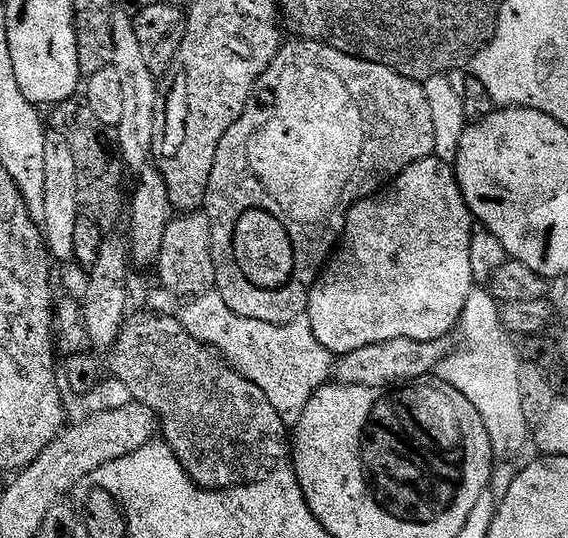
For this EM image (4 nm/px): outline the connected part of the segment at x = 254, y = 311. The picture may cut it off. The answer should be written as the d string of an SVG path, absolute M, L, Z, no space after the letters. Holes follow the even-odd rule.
M301 38L285 42L269 68L258 78L243 115L222 137L205 193L204 214L210 223L214 289L228 307L229 296L235 298L236 307L232 311L238 313L238 317L272 325L292 324L307 314L309 293L322 272L318 267L317 271L308 271L308 283L304 283L300 291L296 291L295 269L292 269L289 281L281 289L258 289L246 279L237 262L236 227L248 210L275 210L276 206L272 202L260 201L262 186L265 193L280 206L279 214L285 220L321 223L335 209L342 193L353 182L352 174L355 173L356 166L363 161L368 147L372 150L372 163L380 167L380 175L384 181L398 178L410 165L418 161L433 158L436 149L434 117L430 113L430 101L426 101L423 86L417 80L402 77L388 67L367 63L346 53L338 53L338 49L330 49L322 42ZM227 267L232 271L232 280L224 283L224 270Z

